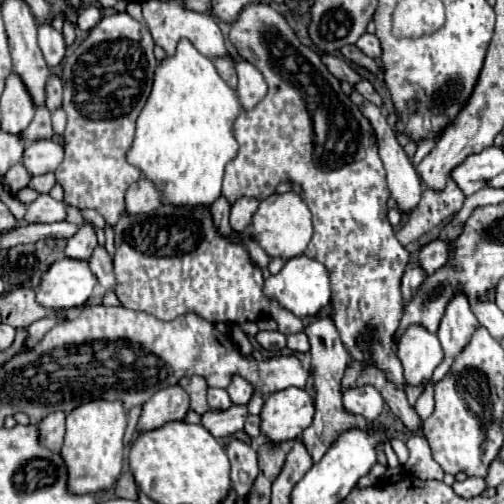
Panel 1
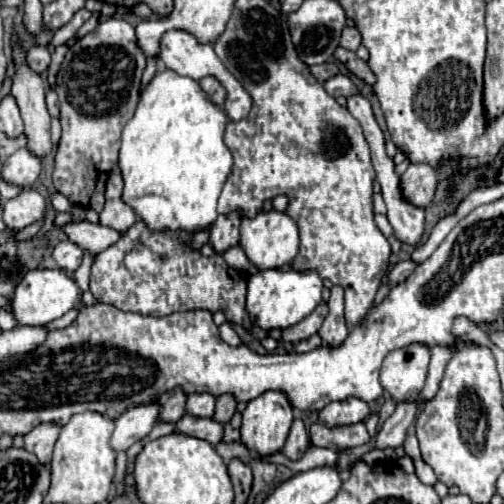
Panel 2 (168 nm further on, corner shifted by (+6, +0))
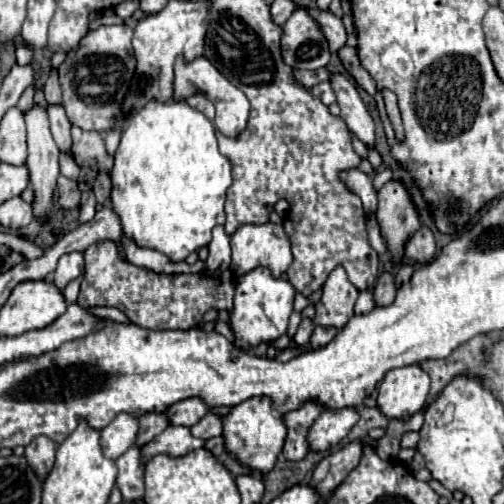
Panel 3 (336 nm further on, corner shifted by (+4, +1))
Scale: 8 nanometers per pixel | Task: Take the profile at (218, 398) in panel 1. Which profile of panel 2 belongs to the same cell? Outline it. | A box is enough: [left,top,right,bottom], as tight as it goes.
[185,393,215,417]

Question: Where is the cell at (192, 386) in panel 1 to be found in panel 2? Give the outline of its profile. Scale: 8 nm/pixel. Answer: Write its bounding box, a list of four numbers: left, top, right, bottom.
[157,389,185,423]

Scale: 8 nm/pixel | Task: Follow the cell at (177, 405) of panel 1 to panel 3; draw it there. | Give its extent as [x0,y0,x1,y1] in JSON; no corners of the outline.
[101,412,139,460]

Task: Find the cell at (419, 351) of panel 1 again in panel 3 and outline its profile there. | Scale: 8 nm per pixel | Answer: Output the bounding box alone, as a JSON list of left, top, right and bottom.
[377,364,429,420]

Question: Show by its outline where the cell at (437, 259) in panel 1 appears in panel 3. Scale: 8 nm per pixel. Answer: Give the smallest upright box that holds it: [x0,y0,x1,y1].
[373,272,397,306]

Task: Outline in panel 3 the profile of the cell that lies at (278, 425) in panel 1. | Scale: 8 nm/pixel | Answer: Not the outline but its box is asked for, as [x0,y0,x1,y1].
[223,396,287,474]

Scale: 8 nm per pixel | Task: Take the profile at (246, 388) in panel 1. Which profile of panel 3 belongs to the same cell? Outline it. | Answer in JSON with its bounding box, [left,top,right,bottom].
[191,412,223,440]

